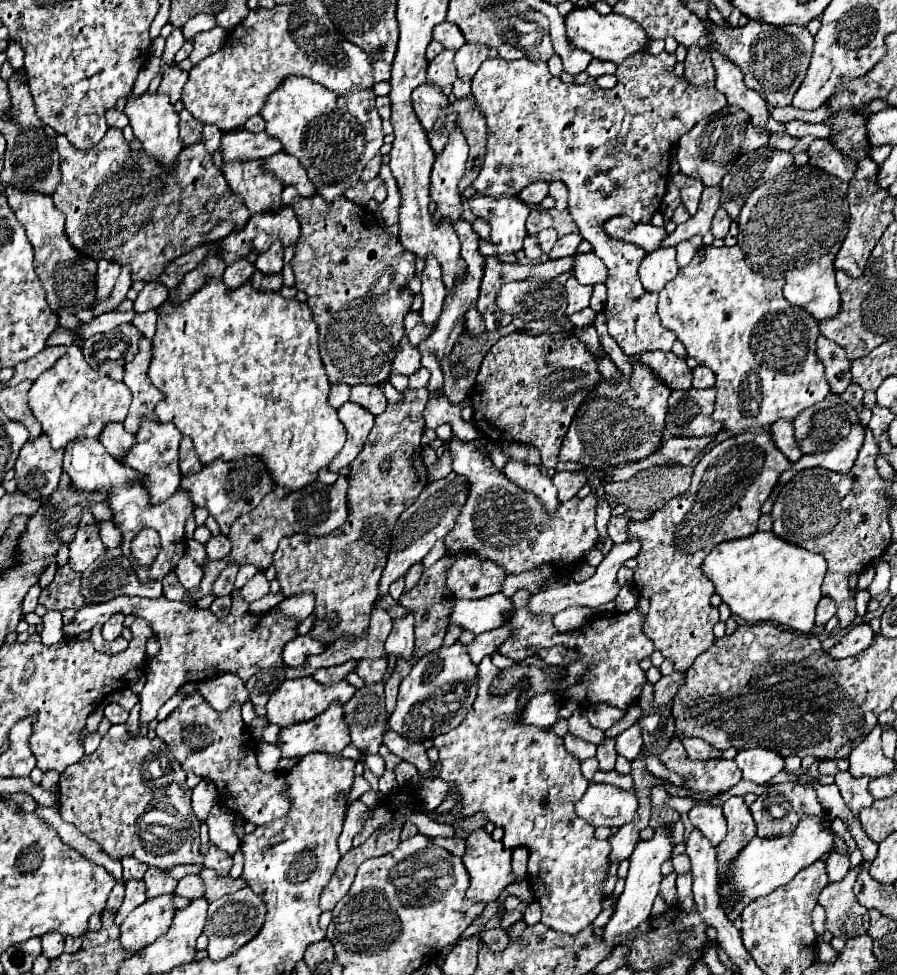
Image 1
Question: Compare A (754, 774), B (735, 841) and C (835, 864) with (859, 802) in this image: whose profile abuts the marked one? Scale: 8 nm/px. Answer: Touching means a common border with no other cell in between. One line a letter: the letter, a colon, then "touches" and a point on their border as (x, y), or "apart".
A: apart
B: apart
C: apart

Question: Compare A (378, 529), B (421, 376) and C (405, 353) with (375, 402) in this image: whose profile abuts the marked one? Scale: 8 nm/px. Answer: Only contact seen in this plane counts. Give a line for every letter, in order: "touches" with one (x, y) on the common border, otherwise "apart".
A: touches (382, 411)
B: apart
C: apart

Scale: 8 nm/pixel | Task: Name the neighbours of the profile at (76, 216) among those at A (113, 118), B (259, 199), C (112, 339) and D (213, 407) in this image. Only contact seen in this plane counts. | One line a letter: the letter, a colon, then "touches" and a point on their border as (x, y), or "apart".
A: touches (115, 127)
B: touches (234, 193)
C: apart
D: apart

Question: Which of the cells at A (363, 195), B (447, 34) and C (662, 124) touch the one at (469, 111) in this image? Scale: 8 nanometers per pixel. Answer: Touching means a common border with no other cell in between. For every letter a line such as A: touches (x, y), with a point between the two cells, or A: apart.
A: apart
B: apart
C: touches (486, 139)

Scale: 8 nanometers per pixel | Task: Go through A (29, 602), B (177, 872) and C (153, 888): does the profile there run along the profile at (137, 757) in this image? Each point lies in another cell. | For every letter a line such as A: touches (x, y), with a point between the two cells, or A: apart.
A: apart
B: touches (183, 864)
C: touches (158, 868)

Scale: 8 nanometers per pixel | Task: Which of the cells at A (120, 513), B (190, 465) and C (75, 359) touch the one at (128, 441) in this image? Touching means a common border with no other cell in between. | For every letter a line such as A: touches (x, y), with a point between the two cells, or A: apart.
A: touches (107, 451)
B: apart
C: touches (106, 425)

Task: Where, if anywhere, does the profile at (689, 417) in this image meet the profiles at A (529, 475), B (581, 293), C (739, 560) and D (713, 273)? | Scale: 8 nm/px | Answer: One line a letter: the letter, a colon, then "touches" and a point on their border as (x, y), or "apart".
A: apart
B: apart
C: apart
D: touches (713, 409)

